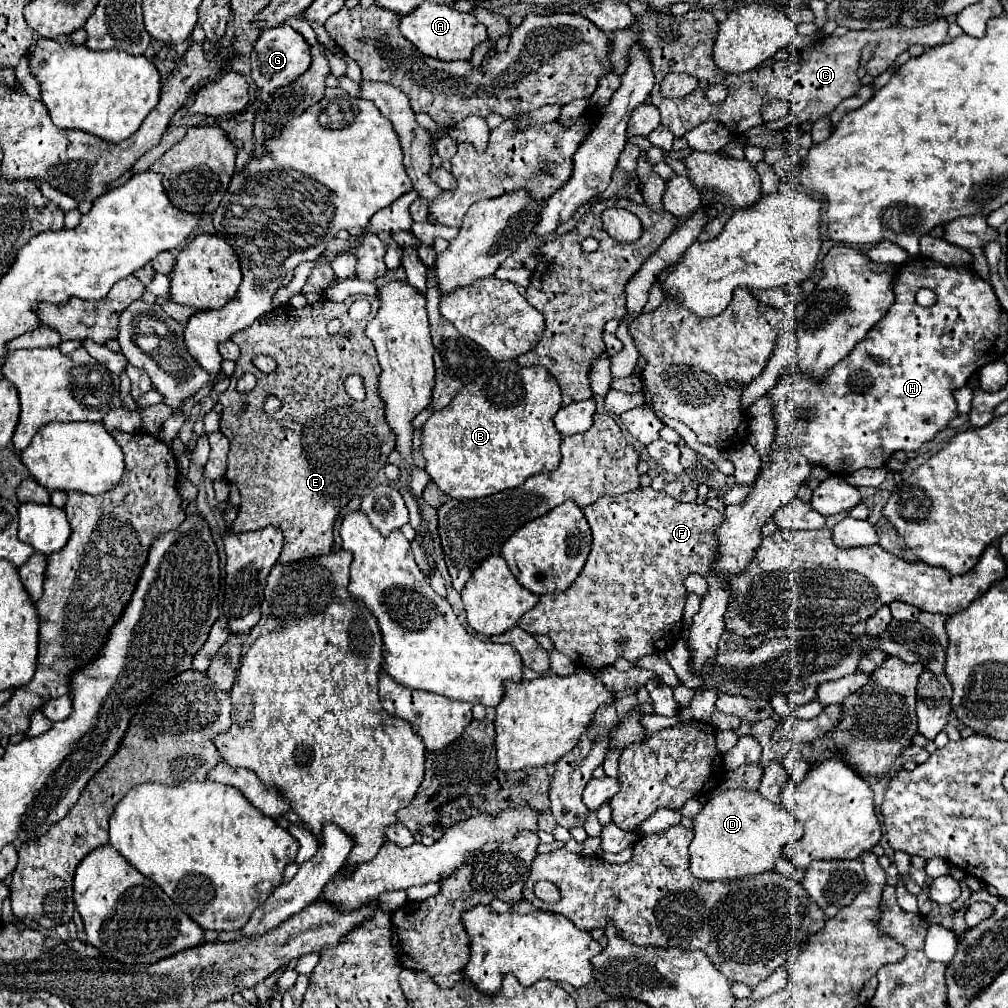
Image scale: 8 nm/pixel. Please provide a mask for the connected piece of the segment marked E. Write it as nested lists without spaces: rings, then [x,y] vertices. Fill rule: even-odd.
[[[350,296],[342,304],[334,304],[328,300],[320,300],[314,304],[308,304],[304,308],[292,308],[292,306],[280,306],[272,312],[260,316],[250,328],[244,328],[236,332],[230,340],[240,346],[240,358],[236,360],[236,372],[230,378],[230,388],[220,396],[220,402],[224,406],[222,420],[220,420],[220,432],[230,442],[228,452],[228,470],[224,474],[226,482],[236,484],[242,496],[240,510],[234,522],[226,528],[230,534],[240,534],[248,530],[258,530],[264,526],[278,526],[284,532],[284,548],[278,558],[280,564],[290,564],[302,558],[322,556],[332,552],[334,542],[334,522],[338,518],[338,512],[354,498],[360,496],[362,490],[374,480],[380,468],[386,466],[388,456],[392,450],[396,450],[396,434],[388,426],[386,412],[384,412],[384,400],[380,400],[378,394],[378,378],[380,378],[380,364],[374,350],[374,344],[364,336],[364,328],[368,320],[354,322],[348,316],[348,308],[354,300],[364,298],[372,304],[370,320],[378,312],[378,298],[376,296]],[[330,320],[342,320],[342,330],[338,334],[328,334],[328,322]],[[346,330],[352,330],[350,338],[344,338]],[[258,354],[270,354],[276,360],[276,370],[272,374],[260,372],[252,360]],[[246,372],[252,372],[258,378],[258,384],[254,390],[240,394],[236,390],[236,382]],[[348,374],[360,374],[364,376],[366,384],[366,400],[356,402],[352,400],[344,390],[344,378]],[[268,394],[274,394],[282,400],[282,408],[276,414],[266,414],[262,410],[264,398]],[[242,404],[248,404],[248,410],[240,414]]]

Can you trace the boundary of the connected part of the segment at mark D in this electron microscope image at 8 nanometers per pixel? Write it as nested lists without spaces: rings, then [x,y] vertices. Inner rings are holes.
[[[748,790],[714,794],[692,822],[694,840],[690,844],[690,872],[702,880],[734,880],[774,870],[784,846],[802,838],[802,824],[788,810]]]

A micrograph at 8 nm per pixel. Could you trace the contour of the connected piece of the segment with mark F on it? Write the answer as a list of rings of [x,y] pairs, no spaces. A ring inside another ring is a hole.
[[[638,488],[622,496],[602,496],[596,504],[586,506],[584,514],[594,536],[586,566],[566,592],[544,594],[540,602],[520,618],[518,626],[530,634],[546,634],[558,652],[586,670],[612,666],[618,658],[636,662],[642,656],[664,652],[680,640],[682,634],[682,610],[686,602],[684,578],[690,574],[706,576],[710,572],[718,548],[714,534],[724,520],[722,512],[706,504],[678,502],[664,490]],[[620,638],[626,640],[622,648],[616,646]]]

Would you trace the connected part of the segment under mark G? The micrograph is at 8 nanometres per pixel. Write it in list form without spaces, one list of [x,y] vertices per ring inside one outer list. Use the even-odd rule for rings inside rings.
[[[278,26],[260,34],[260,38],[254,44],[250,60],[252,60],[252,80],[260,90],[272,94],[276,88],[282,88],[284,84],[298,80],[312,64],[312,54],[310,44],[304,40],[300,32],[296,32],[290,26]]]

